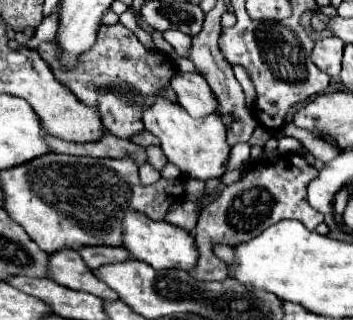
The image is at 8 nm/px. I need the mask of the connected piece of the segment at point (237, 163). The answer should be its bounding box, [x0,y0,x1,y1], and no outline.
[226,143,250,172]

